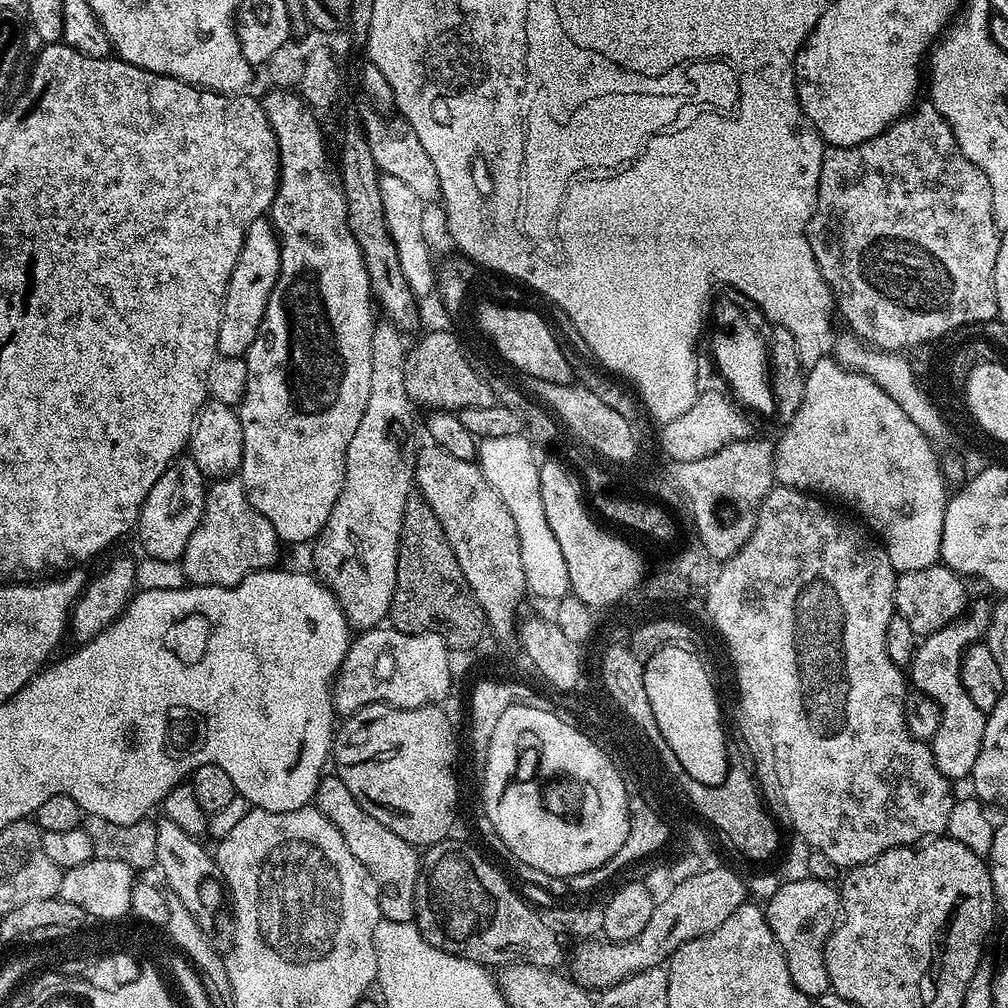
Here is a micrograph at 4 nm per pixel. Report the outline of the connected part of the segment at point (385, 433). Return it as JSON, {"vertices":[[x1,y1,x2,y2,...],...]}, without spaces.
{"vertices":[[387,318,381,319,372,329,370,338,370,398,366,398,366,411,362,414,362,422,358,422,358,430,354,430,354,438,350,438,350,446,346,446,346,466,344,467,344,485,338,494,338,502,334,502,334,510,330,510,330,518,326,518,326,526,316,537,312,548,312,564,314,575,324,587,329,588,336,595,336,601,340,609,344,611,349,625,356,630,367,630,383,625,388,620,388,611,394,598,396,589,396,563,398,562,398,550,400,549,400,531,404,525,404,507,408,497,414,492,414,477,416,474,417,445,412,445,412,411,414,405,412,399,406,394,406,378,404,367,408,357,409,345,404,344,405,333,390,323]]}

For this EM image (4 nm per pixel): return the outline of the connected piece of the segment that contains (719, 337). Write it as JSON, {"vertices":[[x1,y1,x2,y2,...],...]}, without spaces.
{"vertices":[[724,304,716,312,716,329,712,332,712,356,723,383,745,409,771,417,775,413,772,382,768,379,768,349,765,337,748,321,736,304]]}

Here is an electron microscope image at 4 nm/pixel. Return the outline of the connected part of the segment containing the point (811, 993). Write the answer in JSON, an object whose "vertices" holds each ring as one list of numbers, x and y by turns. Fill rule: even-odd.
{"vertices":[[807,878,801,884,788,885,788,888,784,888,780,895,772,896,766,901,768,925,786,958,790,978,794,982,794,986,798,986,798,990,802,990,809,998,823,996,830,988,826,974,826,962,824,961,824,947,842,915,839,891,832,887,833,885,829,881]]}

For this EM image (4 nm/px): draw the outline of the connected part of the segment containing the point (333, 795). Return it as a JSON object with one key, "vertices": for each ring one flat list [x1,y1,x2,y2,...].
{"vertices":[[328,774,321,779,316,787,314,797,315,807,319,808,330,822,342,834,346,846,350,846,350,854,366,866,366,870,372,876,376,889,380,892,380,915,390,922,413,923,416,915,414,906,414,890,420,873,421,853,406,838,398,838,394,830,386,830,378,818,370,818,358,802,354,802,354,794,346,790,346,786,334,774]]}

